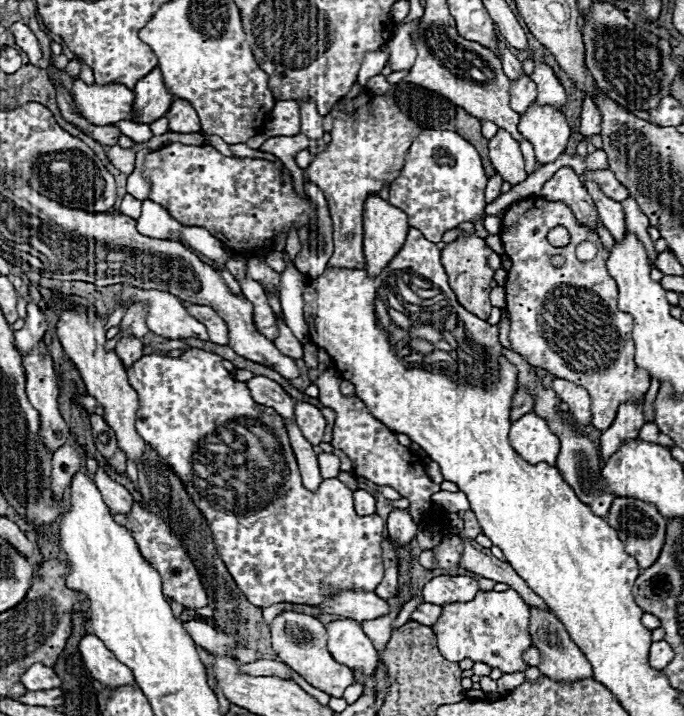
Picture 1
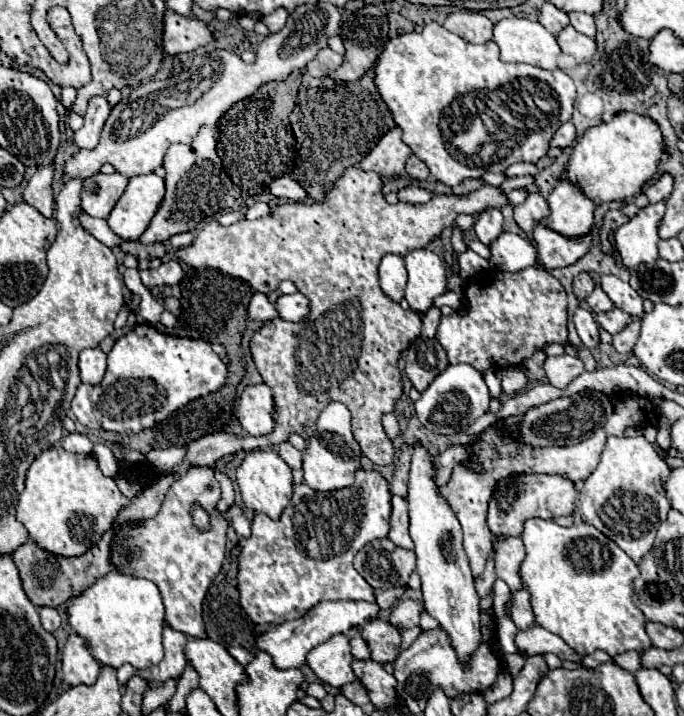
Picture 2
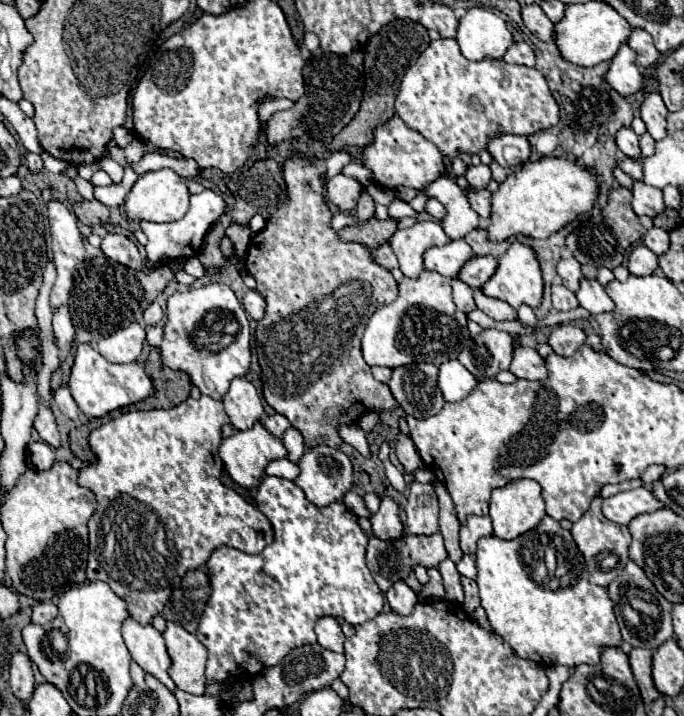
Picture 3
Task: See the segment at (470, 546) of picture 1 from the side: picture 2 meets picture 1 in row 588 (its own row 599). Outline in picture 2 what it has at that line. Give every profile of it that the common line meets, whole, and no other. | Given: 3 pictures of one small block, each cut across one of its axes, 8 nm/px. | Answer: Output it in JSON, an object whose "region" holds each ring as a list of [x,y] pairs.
{"region":[[[522,588],[520,592],[512,594],[514,596],[514,608],[512,608],[512,622],[518,626],[518,630],[528,630],[536,626],[536,618],[532,612],[530,604],[530,592]]]}

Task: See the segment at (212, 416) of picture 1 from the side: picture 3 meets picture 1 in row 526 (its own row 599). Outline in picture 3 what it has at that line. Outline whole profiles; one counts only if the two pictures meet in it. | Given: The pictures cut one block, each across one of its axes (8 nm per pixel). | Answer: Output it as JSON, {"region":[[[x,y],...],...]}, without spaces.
{"region":[[[266,476],[256,494],[256,508],[270,520],[274,528],[274,542],[256,556],[244,554],[230,546],[220,546],[206,562],[212,594],[196,636],[208,648],[208,682],[220,682],[232,676],[258,676],[262,668],[278,664],[292,648],[314,644],[314,626],[322,616],[352,618],[352,626],[356,626],[372,620],[384,606],[384,594],[376,586],[364,562],[368,536],[358,526],[356,514],[348,510],[342,500],[316,508],[292,480]]]}

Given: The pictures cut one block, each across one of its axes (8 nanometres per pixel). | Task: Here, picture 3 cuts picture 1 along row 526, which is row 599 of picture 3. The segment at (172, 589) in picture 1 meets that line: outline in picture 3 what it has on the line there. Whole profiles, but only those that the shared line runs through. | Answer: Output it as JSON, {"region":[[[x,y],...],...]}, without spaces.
{"region":[[[202,396],[200,400],[188,398],[186,402],[170,408],[170,410],[138,410],[138,412],[128,412],[120,418],[114,418],[106,424],[102,424],[100,428],[96,428],[90,434],[90,448],[96,454],[96,462],[92,466],[84,466],[80,470],[80,478],[78,484],[90,488],[96,494],[98,500],[98,508],[92,514],[88,528],[90,528],[90,554],[88,554],[88,580],[102,580],[106,582],[120,598],[124,598],[128,602],[128,610],[132,614],[134,620],[138,620],[138,624],[150,624],[154,616],[158,616],[164,608],[164,604],[170,600],[172,592],[176,586],[180,586],[180,580],[184,578],[184,574],[188,570],[194,570],[198,566],[202,566],[214,548],[226,544],[226,546],[234,546],[236,550],[242,550],[246,554],[258,554],[262,552],[262,548],[266,548],[272,542],[272,524],[268,522],[268,518],[252,504],[248,504],[240,494],[236,494],[234,490],[226,488],[220,482],[220,474],[222,474],[222,460],[218,456],[218,448],[222,442],[222,426],[228,424],[228,416],[224,412],[224,406],[220,400],[214,400],[210,396]]]}

